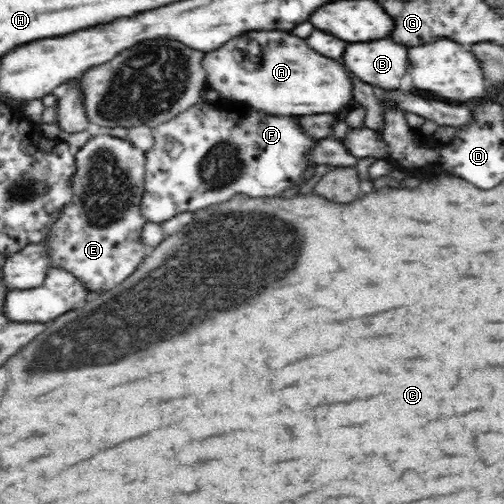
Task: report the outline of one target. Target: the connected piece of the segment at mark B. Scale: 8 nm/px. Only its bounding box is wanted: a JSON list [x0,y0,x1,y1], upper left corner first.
[344,38,409,91]

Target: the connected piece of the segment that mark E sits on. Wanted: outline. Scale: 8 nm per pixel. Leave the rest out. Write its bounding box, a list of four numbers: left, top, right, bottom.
[40,133,153,299]

